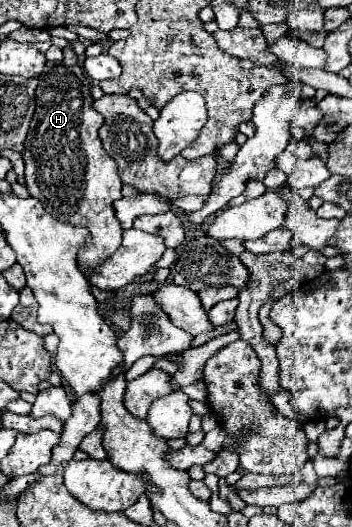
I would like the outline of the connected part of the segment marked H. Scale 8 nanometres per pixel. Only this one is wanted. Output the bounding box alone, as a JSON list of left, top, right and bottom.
[23,45,123,276]

